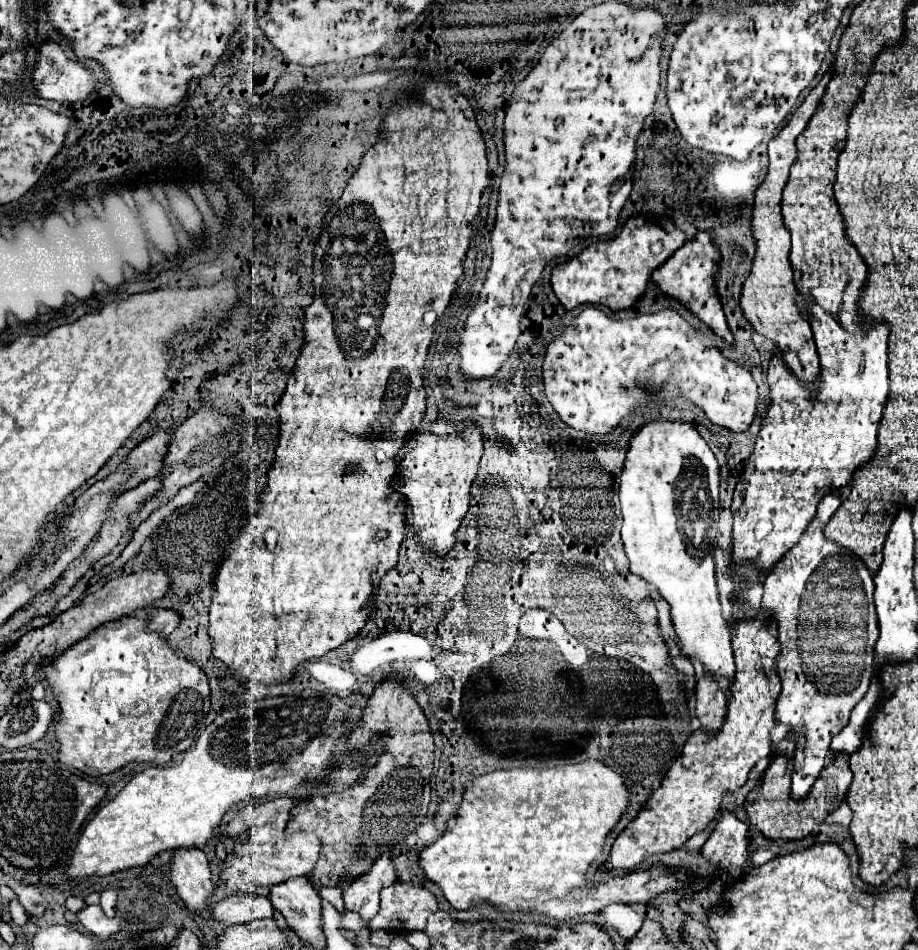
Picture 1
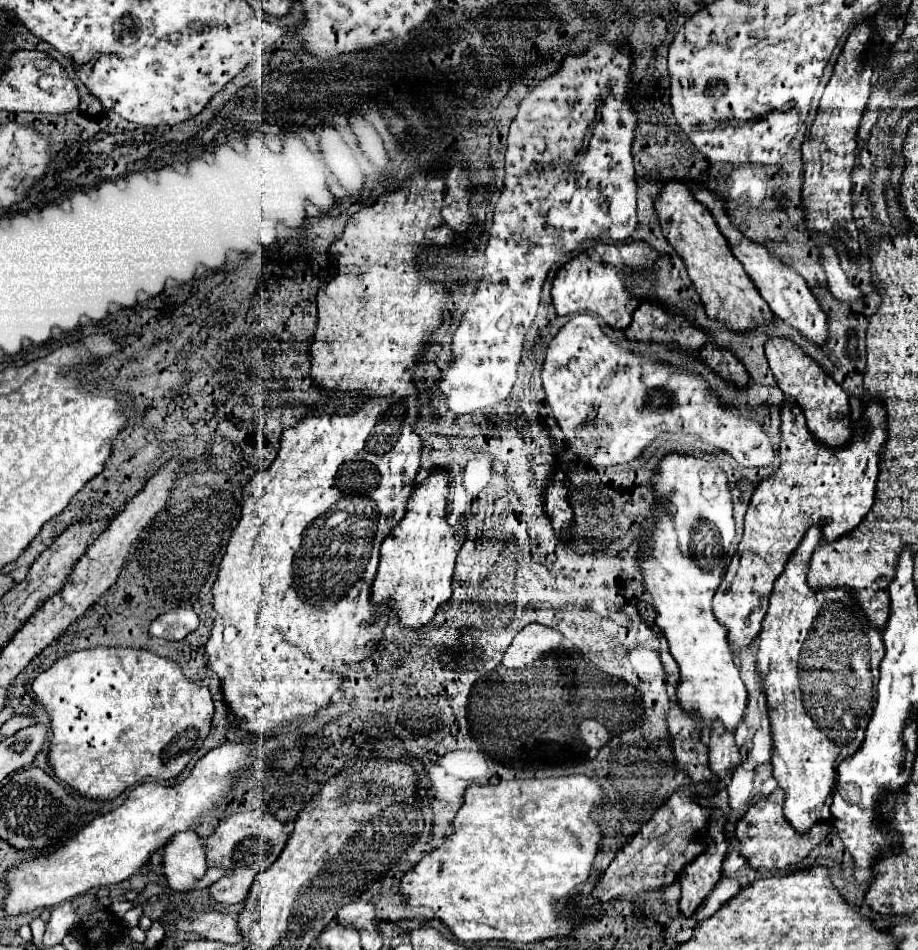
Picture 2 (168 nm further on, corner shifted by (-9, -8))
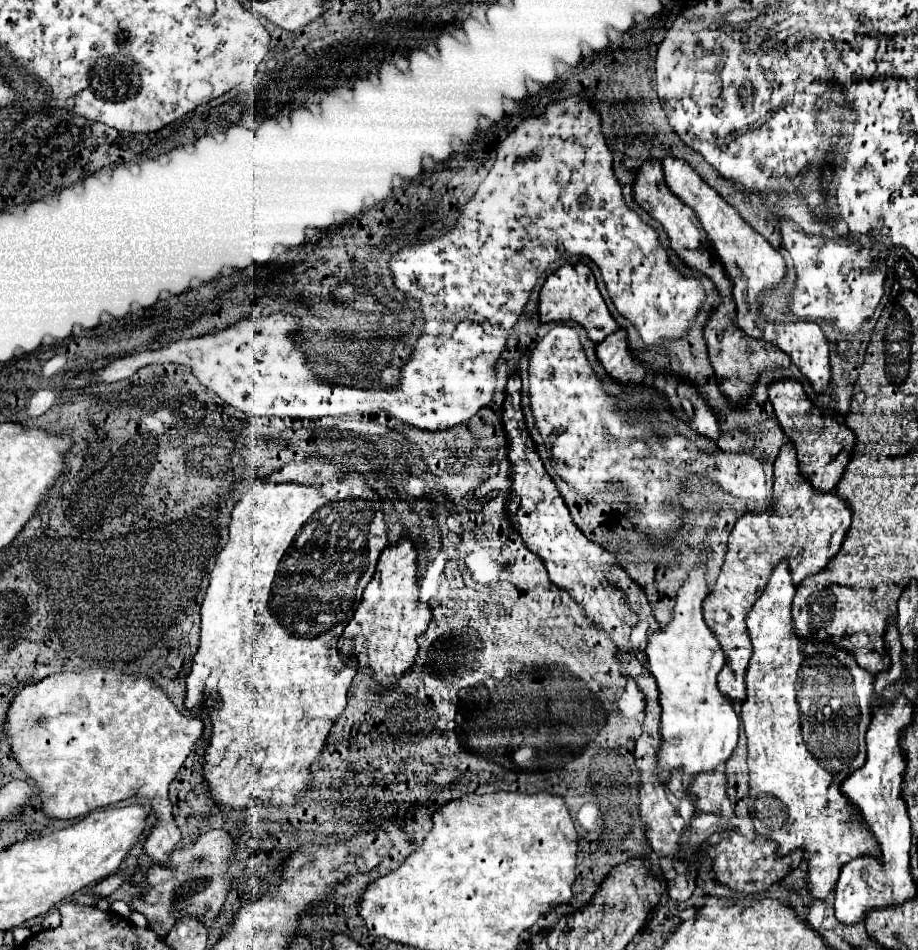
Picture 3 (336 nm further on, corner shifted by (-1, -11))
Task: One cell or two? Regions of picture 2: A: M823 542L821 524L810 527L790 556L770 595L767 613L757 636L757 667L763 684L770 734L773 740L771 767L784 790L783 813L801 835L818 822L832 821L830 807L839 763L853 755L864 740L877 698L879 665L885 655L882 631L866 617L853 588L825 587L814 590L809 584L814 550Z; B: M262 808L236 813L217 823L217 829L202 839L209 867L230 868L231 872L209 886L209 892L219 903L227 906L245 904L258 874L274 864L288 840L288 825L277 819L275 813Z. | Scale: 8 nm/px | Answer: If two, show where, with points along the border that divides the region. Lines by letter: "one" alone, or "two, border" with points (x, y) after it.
A: one
B: one

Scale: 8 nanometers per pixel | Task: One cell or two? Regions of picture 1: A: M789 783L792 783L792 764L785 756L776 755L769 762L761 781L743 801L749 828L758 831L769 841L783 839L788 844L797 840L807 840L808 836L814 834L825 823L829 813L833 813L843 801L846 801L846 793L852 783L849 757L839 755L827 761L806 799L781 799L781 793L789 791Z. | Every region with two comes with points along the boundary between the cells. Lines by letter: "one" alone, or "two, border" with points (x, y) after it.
A: one

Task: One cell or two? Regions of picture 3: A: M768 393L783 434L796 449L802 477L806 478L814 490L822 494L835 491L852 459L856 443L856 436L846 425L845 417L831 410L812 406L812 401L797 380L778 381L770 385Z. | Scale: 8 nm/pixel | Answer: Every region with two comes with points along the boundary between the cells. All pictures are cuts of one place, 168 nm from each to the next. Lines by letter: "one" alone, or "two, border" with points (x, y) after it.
A: one

